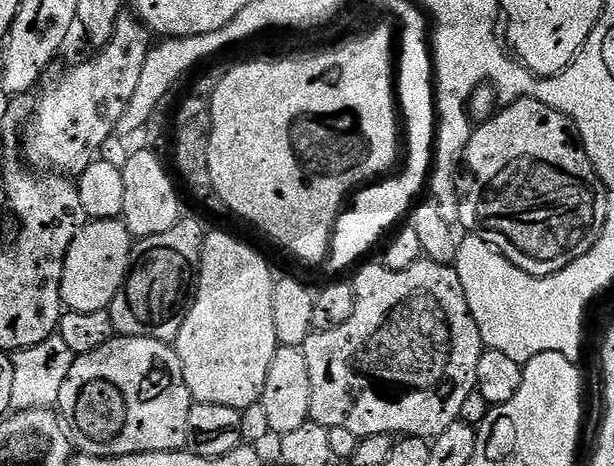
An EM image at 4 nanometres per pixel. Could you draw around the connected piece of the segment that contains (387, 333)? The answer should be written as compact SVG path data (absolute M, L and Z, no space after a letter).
M419 260L416 264L412 264L406 270L387 270L385 266L381 264L375 264L375 266L366 266L359 272L355 278L352 278L352 285L354 288L354 295L358 297L356 300L356 308L352 312L352 316L348 316L348 320L344 324L340 324L340 328L335 330L323 330L321 332L311 333L307 338L305 344L306 359L308 360L308 380L310 381L310 387L312 388L312 396L310 397L310 421L326 426L328 429L332 428L348 428L348 432L352 432L359 440L376 436L377 434L391 434L393 436L409 436L412 438L425 438L427 440L433 440L440 436L440 432L444 432L444 428L448 428L448 424L457 422L460 419L460 408L464 408L464 400L468 400L468 396L475 393L478 381L476 380L476 367L480 364L480 356L484 349L484 343L480 336L480 328L476 328L476 320L472 316L472 312L468 308L468 300L464 296L464 288L460 284L460 276L457 269L453 265L443 264L440 262L432 262L429 260Z

